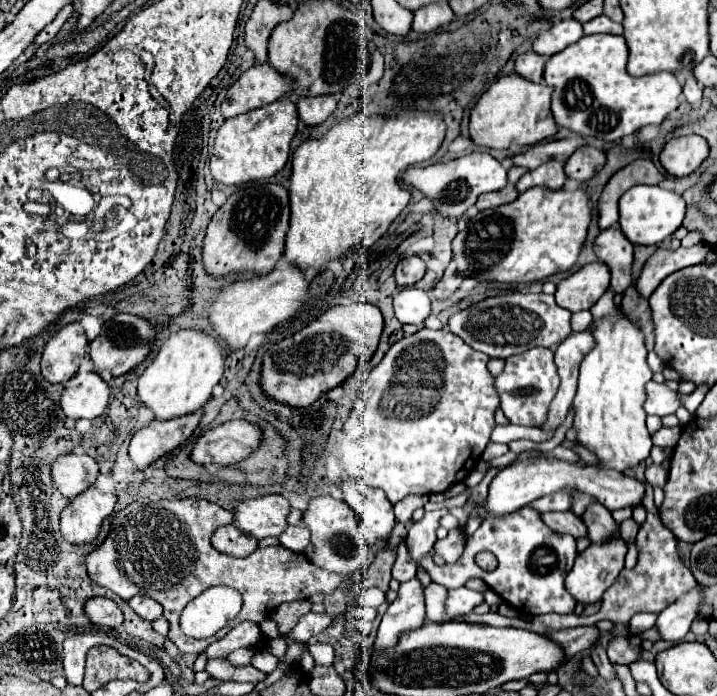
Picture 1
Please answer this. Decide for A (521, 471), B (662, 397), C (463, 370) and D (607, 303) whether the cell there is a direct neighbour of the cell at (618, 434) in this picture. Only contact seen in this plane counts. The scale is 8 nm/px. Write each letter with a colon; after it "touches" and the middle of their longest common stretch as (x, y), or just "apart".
A: touches (611, 468)
B: touches (644, 397)
C: apart
D: touches (606, 315)

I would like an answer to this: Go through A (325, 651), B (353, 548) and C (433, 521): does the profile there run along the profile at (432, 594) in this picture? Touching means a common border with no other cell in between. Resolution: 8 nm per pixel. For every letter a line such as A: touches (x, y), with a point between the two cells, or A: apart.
A: apart
B: apart
C: apart

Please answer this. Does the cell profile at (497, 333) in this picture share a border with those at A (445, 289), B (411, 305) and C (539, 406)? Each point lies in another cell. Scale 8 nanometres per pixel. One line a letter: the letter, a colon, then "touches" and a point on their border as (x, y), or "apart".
A: apart
B: apart
C: touches (528, 349)

